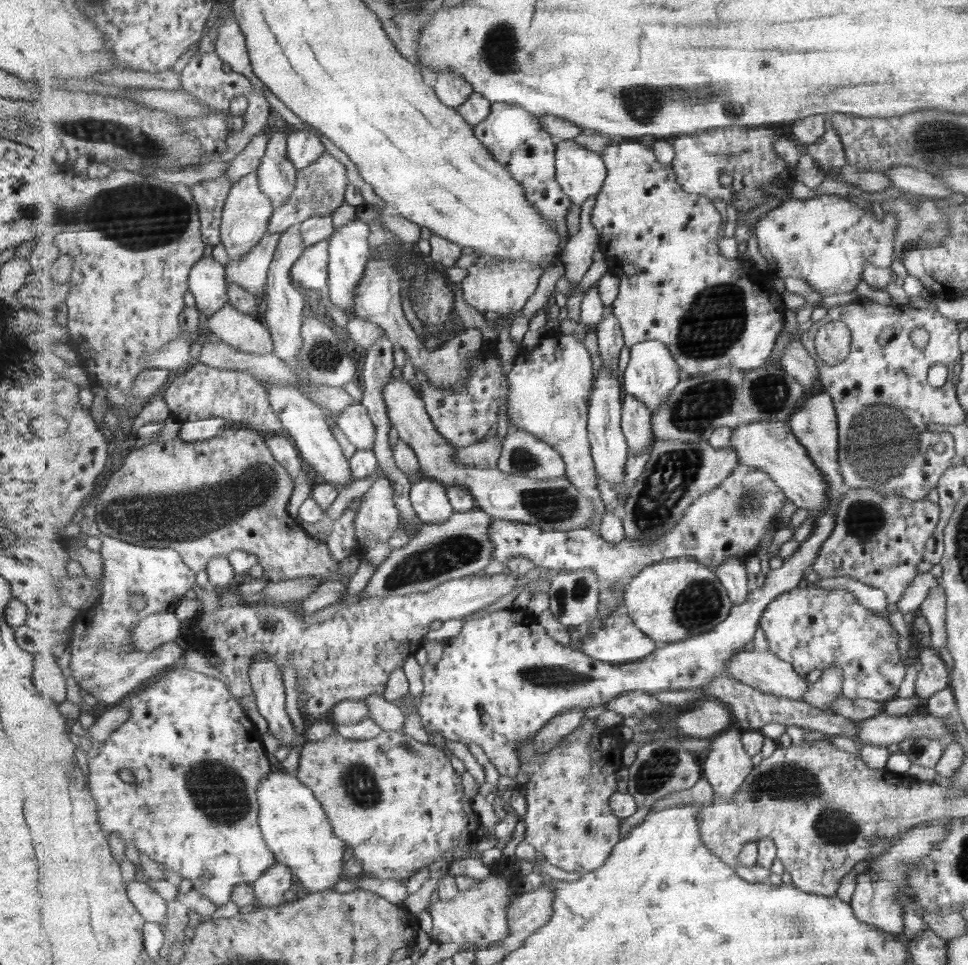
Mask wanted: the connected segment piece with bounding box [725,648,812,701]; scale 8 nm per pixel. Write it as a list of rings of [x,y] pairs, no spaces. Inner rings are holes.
[[[752,648],[743,650],[728,662],[725,673],[729,673],[733,678],[738,678],[745,684],[767,694],[775,694],[793,700],[803,701],[805,693],[809,692],[810,686],[812,686],[802,674],[795,670],[790,662],[785,662],[771,650],[767,652],[753,650]]]

